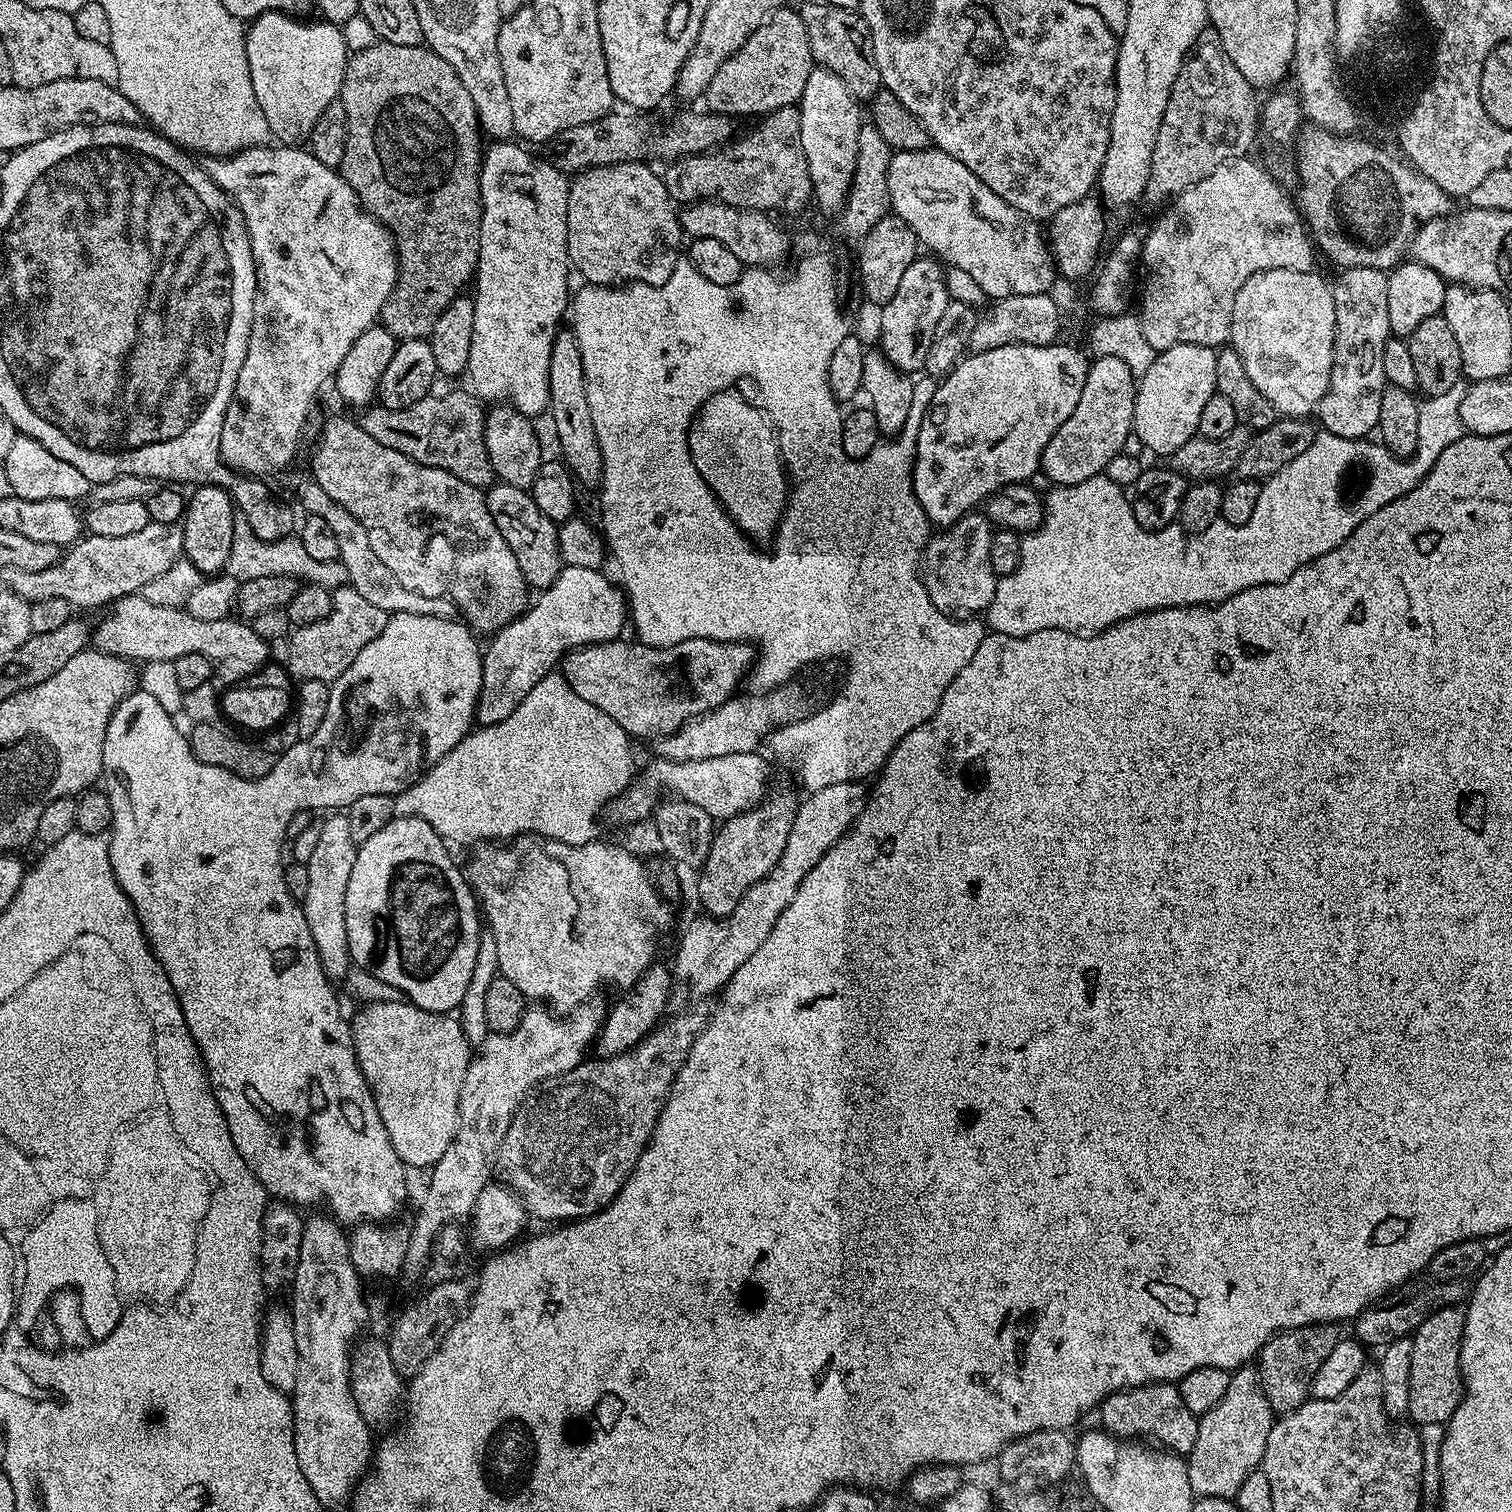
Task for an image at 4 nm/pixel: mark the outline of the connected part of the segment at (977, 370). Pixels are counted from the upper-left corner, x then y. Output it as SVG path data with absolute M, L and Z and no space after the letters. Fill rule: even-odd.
M1049 342L1047 344L1007 344L998 346L994 350L985 352L972 352L965 355L958 364L938 383L937 392L933 401L930 402L928 412L922 420L922 428L918 433L917 452L912 461L912 489L922 506L922 510L928 515L928 523L932 526L939 526L941 529L950 527L958 518L962 518L966 513L979 509L987 501L988 497L996 492L1001 492L1006 486L1011 484L1023 484L1031 481L1035 472L1041 471L1040 459L1046 450L1046 444L1074 414L1074 406L1082 398L1082 386L1086 386L1086 374L1088 373L1089 357L1084 357L1076 348L1071 348L1068 344L1056 344L1060 342Z

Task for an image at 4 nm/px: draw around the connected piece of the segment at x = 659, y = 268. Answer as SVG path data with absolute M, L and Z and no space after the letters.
M639 160L622 161L620 164L602 165L600 167L587 168L571 181L569 190L568 206L568 258L571 267L577 272L580 271L583 278L589 284L607 284L609 286L620 286L625 282L635 282L638 284L656 284L667 280L668 276L676 268L676 264L682 259L682 244L680 248L680 217L677 205L674 203L671 194L666 190L663 175L659 171L647 168L646 163Z

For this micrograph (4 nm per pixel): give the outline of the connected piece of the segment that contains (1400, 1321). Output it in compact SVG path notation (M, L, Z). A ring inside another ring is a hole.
M1428 1278L1410 1279L1405 1284L1397 1286L1393 1292L1381 1296L1373 1304L1361 1310L1359 1316L1355 1317L1356 1324L1355 1339L1369 1349L1383 1349L1384 1345L1411 1337L1416 1327L1421 1324L1430 1314L1434 1314L1439 1308L1455 1308L1463 1305L1470 1295L1470 1284L1468 1280L1455 1280L1454 1282L1439 1282L1436 1289L1433 1281Z

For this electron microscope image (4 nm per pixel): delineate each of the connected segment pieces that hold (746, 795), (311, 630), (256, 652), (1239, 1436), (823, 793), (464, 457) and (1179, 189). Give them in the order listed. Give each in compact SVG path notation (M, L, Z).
M755 751L682 762L656 758L653 764L645 766L644 773L640 772L623 792L608 801L606 814L608 812L609 818L616 824L647 821L665 794L675 794L686 802L702 806L716 822L729 820L748 808L755 808L769 791L768 764L760 755L759 751Z
M345 586L331 589L331 594L330 612L326 614L326 618L322 618L322 622L296 628L287 637L286 667L293 681L321 680L331 685L333 680L343 674L346 666L350 666L350 662L358 658L358 653L365 646L370 646L370 642L374 642L374 638L378 638L382 630L388 628L389 613L378 610L378 606L362 598L358 590Z
M143 594L113 600L104 614L91 629L90 640L95 651L105 652L108 656L120 656L133 662L145 660L148 664L167 665L182 658L182 654L202 654L213 662L237 660L238 663L245 664L248 670L262 668L270 660L269 641L263 640L254 631L251 623L239 618L202 622L202 618L194 618L194 614L185 612L183 608L154 606L154 602L147 600Z
M1241 1366L1232 1372L1230 1390L1206 1415L1199 1417L1198 1438L1186 1458L1188 1477L1197 1497L1236 1497L1242 1482L1261 1467L1266 1438L1274 1423L1274 1413L1266 1394L1260 1389L1260 1373L1255 1367Z
M834 782L834 786L822 786L822 790L808 792L797 803L794 814L794 826L790 826L790 838L786 838L786 850L782 850L782 858L768 874L750 890L734 906L729 916L713 918L700 914L684 928L680 936L680 945L676 948L676 965L671 965L671 992L668 1008L673 1013L682 1012L697 1004L700 1000L715 997L728 983L728 979L736 973L738 966L766 942L770 930L774 930L774 922L778 922L778 914L794 902L794 894L798 894L798 886L818 866L818 862L848 833L848 829L864 808L866 788L863 783Z
M460 388L436 395L429 394L414 406L393 412L383 406L369 406L359 413L358 423L374 442L382 442L382 446L390 446L390 450L398 450L422 466L446 470L470 486L487 489L496 480L496 472L484 441L485 405L479 396Z
M1201 38L1196 41L1196 45L1192 47L1188 53L1188 59L1185 60L1182 70L1178 74L1178 78L1172 87L1170 98L1166 102L1166 114L1162 118L1162 126L1158 126L1158 138L1154 142L1154 154L1152 155L1152 165L1150 166L1150 178L1144 187L1144 196L1152 200L1171 201L1173 198L1180 196L1189 188L1198 182L1202 182L1202 178L1206 178L1210 174L1214 174L1214 170L1218 170L1218 166L1222 166L1222 162L1227 160L1239 160L1247 157L1248 152L1255 142L1256 136L1258 140L1258 100L1256 104L1257 89L1253 88L1250 82L1246 82L1246 78L1242 78L1242 73L1238 71L1238 66L1234 66L1234 62L1230 62L1230 58L1226 54L1226 50L1220 45L1220 41L1215 38Z

